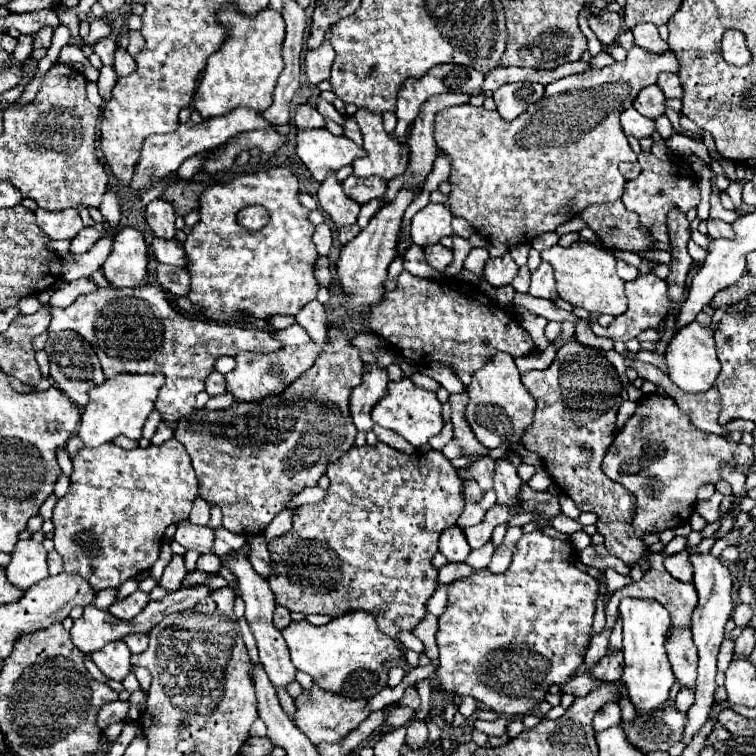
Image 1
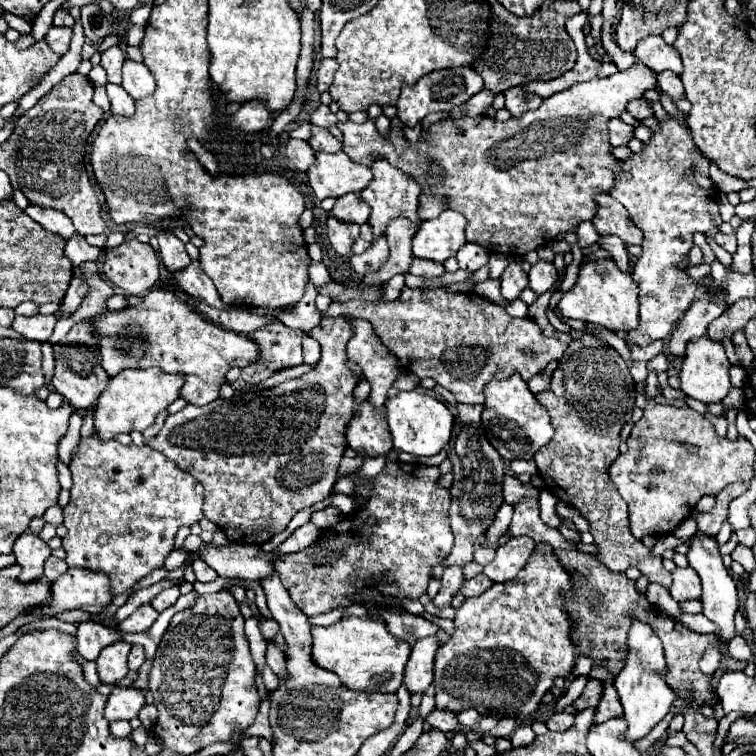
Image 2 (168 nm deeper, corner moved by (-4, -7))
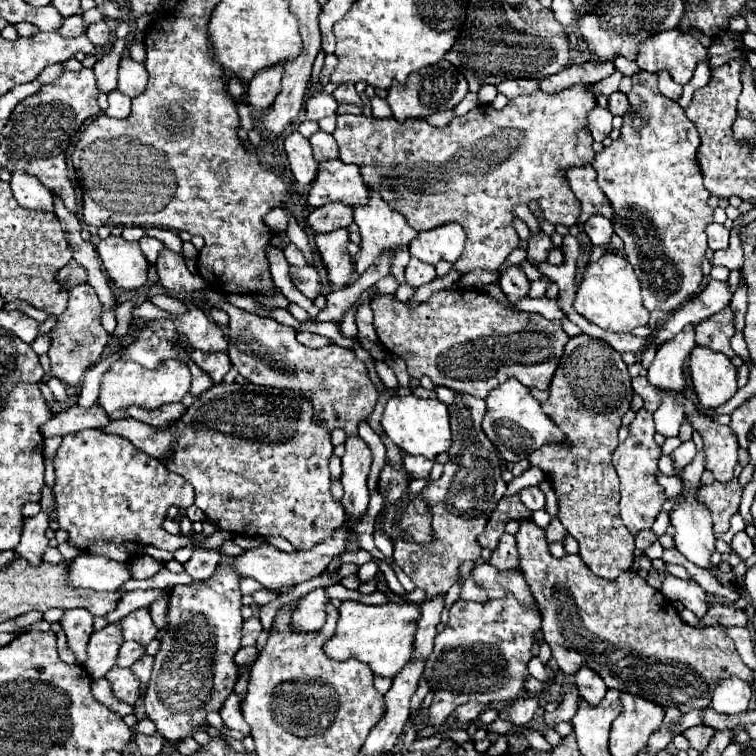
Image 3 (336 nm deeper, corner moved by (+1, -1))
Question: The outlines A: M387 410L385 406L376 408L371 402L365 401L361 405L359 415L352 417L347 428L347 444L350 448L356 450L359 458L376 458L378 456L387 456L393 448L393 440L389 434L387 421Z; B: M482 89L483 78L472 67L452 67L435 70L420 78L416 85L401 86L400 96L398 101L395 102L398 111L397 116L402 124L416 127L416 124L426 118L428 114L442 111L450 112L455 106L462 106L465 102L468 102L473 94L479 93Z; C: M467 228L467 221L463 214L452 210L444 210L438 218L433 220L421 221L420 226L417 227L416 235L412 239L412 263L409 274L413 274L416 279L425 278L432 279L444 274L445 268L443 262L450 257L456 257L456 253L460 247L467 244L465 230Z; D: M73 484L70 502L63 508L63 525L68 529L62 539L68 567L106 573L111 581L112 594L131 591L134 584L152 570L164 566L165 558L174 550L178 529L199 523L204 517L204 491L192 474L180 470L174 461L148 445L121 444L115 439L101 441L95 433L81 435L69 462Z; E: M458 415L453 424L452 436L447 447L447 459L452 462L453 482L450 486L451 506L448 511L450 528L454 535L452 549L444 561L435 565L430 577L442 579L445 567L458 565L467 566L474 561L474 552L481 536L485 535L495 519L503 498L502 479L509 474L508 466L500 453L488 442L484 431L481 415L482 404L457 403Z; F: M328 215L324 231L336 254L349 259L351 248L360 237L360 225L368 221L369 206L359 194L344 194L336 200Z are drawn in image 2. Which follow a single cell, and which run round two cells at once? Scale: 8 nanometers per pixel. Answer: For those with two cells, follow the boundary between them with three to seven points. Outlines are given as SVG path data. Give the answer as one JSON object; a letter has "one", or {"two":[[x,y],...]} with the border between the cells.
{"A":"one","B":"one","C":{"two":[[415,257],[422,257],[425,260],[440,261],[442,263]]},"D":"one","E":"one","F":{"two":[[328,214],[341,221],[359,225]]}}

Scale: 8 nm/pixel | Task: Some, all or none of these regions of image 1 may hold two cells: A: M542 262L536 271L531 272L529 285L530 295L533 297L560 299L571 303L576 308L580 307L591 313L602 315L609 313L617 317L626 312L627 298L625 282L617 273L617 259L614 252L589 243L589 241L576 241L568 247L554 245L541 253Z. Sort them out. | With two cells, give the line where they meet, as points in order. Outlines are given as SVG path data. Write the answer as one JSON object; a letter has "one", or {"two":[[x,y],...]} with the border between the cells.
{"A":{"two":[[543,262],[547,262],[552,267],[556,293],[559,296]]}}

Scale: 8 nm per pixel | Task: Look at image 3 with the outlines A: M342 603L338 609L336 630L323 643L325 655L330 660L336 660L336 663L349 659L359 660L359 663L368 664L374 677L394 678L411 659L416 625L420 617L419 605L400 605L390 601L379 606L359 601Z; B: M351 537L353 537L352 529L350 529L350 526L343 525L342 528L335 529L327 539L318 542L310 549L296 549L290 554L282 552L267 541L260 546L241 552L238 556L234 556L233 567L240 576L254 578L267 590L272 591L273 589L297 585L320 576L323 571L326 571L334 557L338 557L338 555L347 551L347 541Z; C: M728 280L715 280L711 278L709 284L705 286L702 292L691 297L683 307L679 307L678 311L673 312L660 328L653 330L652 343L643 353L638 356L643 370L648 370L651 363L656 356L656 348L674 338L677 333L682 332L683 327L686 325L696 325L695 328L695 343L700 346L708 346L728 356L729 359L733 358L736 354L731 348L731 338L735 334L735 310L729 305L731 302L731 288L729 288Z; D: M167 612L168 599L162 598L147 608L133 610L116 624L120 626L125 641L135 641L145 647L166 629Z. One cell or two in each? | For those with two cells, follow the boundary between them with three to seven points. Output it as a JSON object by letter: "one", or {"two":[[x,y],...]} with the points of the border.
{"A":"one","B":"one","C":{"two":[[728,305],[711,315],[695,324]]},"D":{"two":[[148,607],[152,622],[160,630]]}}

